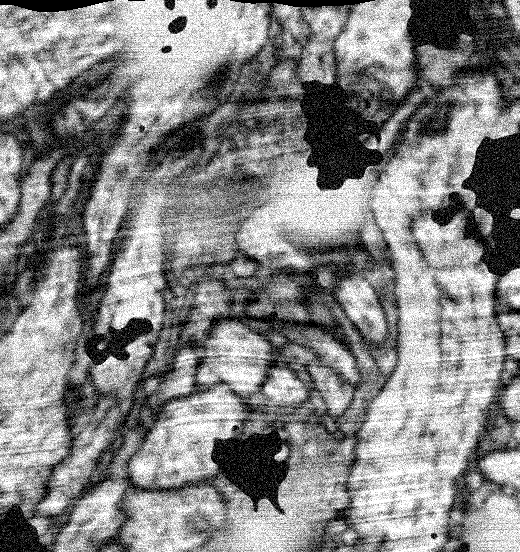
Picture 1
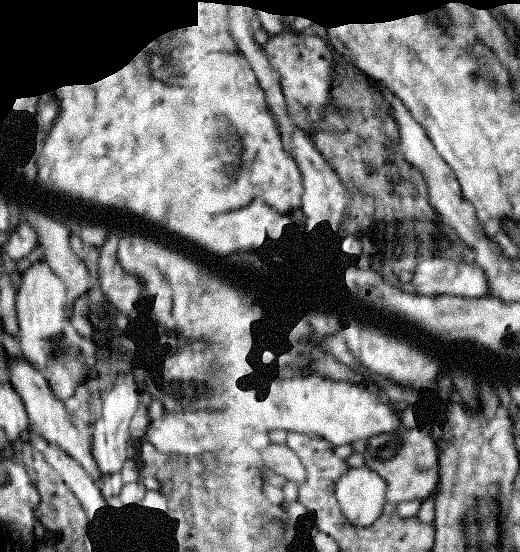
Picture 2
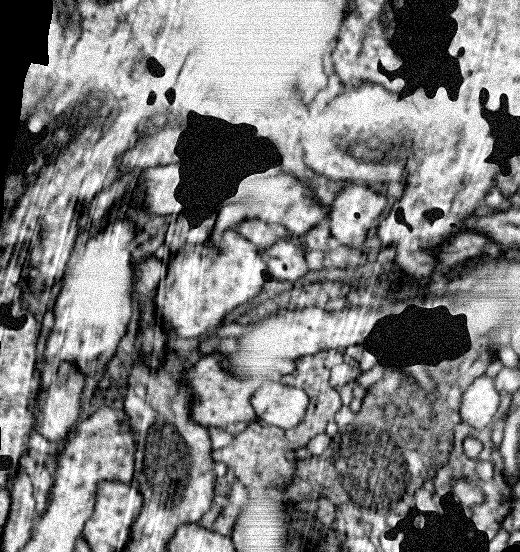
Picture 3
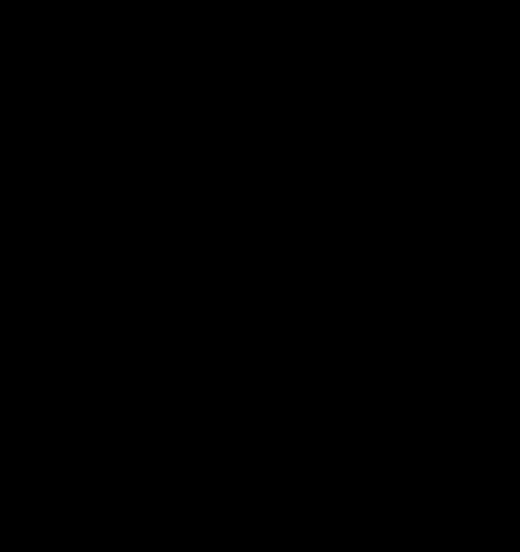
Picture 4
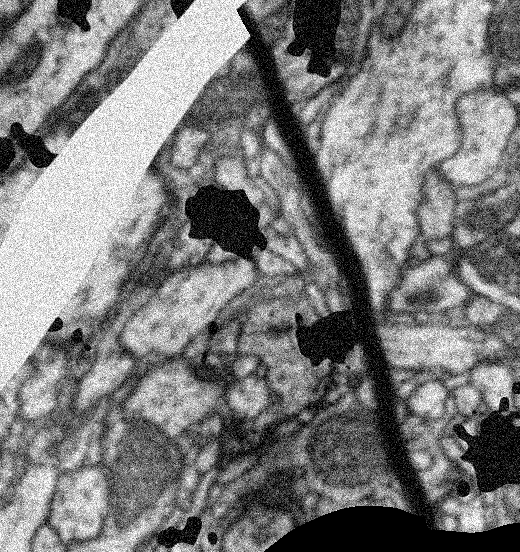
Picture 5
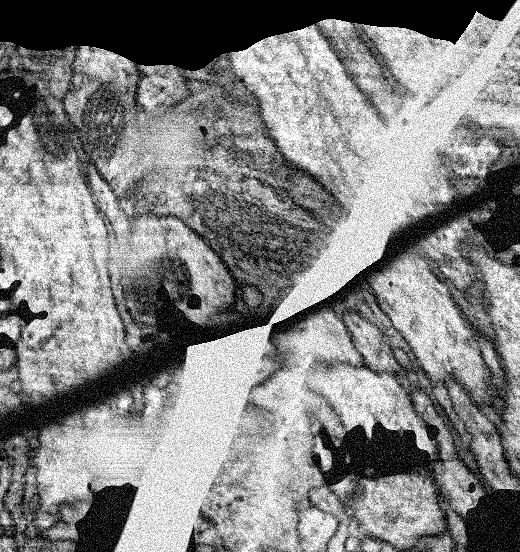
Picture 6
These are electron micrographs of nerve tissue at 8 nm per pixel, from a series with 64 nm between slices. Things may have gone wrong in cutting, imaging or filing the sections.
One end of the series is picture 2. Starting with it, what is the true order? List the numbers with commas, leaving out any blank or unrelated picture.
2, 3, 5, 6, 1

